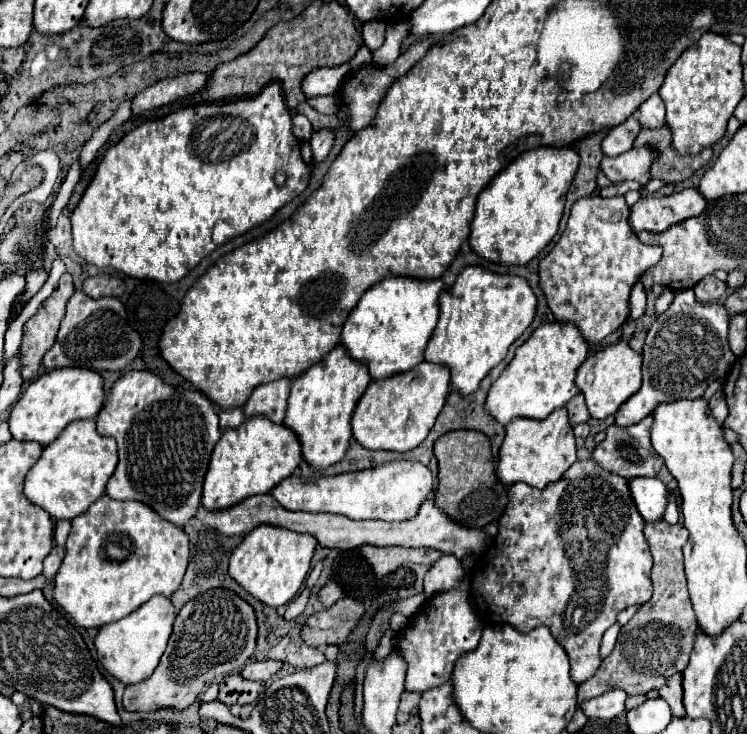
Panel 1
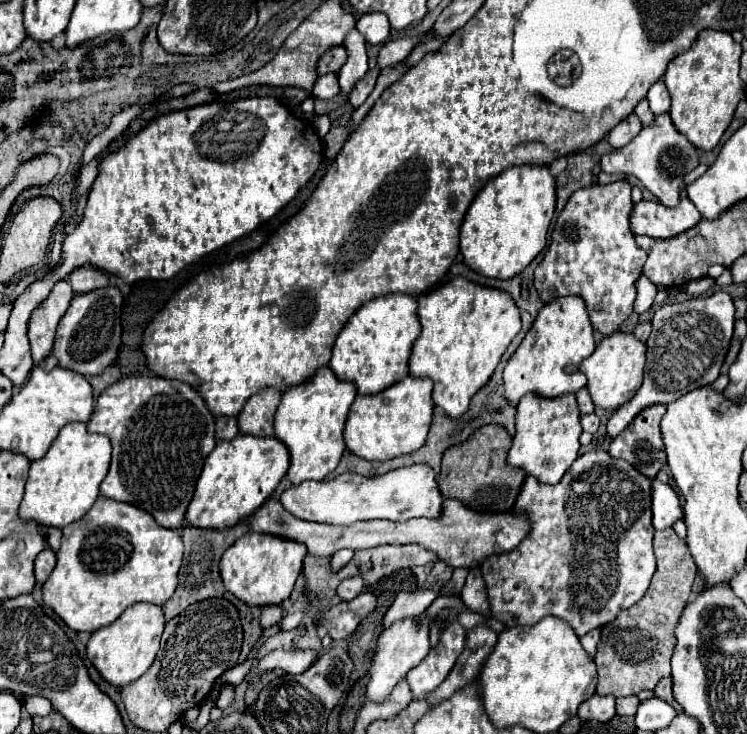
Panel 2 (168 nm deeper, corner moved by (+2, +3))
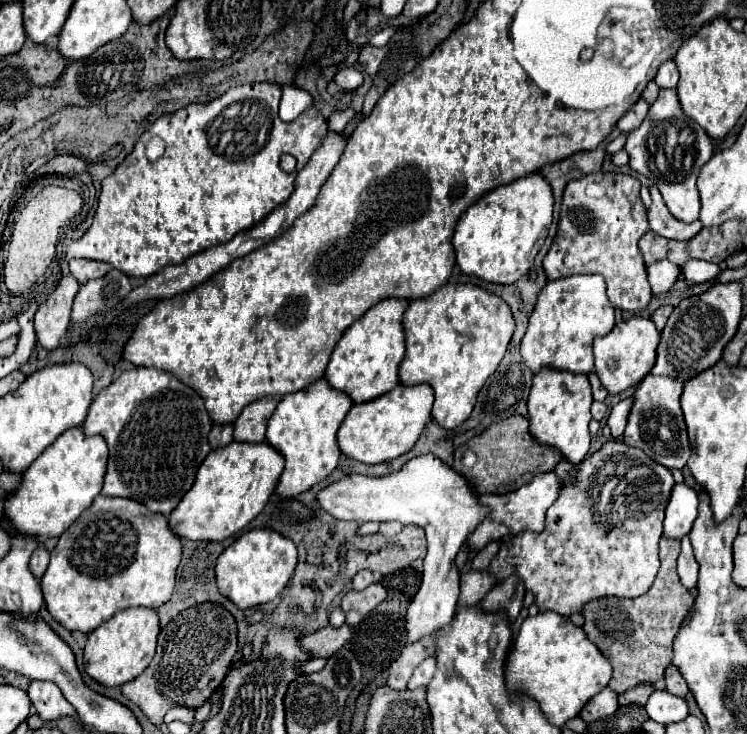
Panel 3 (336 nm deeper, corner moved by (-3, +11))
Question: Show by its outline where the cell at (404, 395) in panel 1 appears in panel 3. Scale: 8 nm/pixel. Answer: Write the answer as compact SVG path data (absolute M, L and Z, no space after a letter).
M429 383L419 385L397 385L393 391L351 407L343 419L337 441L341 451L363 463L383 463L407 453L419 435L423 433L427 421L431 419L433 407L433 387Z

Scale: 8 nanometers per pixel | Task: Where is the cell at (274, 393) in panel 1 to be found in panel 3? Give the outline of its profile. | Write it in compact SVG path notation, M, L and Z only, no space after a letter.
M263 397L259 401L253 401L247 405L241 415L235 419L235 441L249 441L249 443L261 443L265 441L267 421L273 415L275 407L279 403L279 397Z

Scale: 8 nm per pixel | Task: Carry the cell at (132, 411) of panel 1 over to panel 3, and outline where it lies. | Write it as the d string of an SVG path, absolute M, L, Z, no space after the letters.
M137 367L131 371L123 371L93 399L83 423L87 435L103 435L109 445L109 463L101 493L109 497L129 497L143 503L153 513L169 515L195 483L197 469L211 451L207 441L207 433L211 431L211 427L213 421L209 419L201 395L179 381L175 375L155 367Z

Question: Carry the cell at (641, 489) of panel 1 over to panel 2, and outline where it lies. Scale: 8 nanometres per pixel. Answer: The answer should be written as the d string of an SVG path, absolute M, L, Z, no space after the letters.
M658 479L652 481L652 513L654 513L654 527L658 531L672 527L678 519L684 517L676 491L670 485L660 483Z

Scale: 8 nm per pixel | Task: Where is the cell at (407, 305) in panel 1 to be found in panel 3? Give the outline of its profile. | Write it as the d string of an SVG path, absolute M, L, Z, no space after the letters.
M389 297L373 305L355 325L347 327L347 333L339 339L335 353L331 355L329 367L325 371L325 379L353 399L353 403L371 401L387 391L391 391L399 383L399 365L405 357L405 331L403 331L403 315L407 309L407 301Z

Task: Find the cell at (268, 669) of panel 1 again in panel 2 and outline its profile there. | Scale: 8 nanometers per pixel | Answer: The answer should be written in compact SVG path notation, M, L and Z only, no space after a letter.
M272 651L270 655L266 655L252 671L248 677L256 675L258 671L264 671L264 669L284 669L286 673L302 673L306 671L314 661L318 659L318 653L316 651Z

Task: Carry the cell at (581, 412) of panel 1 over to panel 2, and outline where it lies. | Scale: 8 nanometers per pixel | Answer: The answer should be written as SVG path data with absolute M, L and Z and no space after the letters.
M582 387L578 393L578 405L580 405L580 413L582 415L586 415L586 413L594 413L594 403L592 403L592 397L590 397L590 393L588 393L588 389L586 387Z

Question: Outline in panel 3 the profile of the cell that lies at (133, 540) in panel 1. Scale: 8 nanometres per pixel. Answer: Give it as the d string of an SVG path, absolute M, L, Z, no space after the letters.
M97 495L93 505L59 537L57 547L51 551L51 563L41 579L43 597L49 613L69 631L91 633L97 625L105 623L117 611L127 607L157 609L171 599L175 587L175 571L181 561L181 539L171 533L167 517L151 513L139 501L123 497Z

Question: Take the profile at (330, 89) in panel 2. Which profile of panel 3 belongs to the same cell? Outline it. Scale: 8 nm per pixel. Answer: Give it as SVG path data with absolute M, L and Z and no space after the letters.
M341 69L335 75L333 81L337 83L337 87L341 91L351 91L351 89L357 89L363 83L363 77L361 77L361 73L357 69Z

